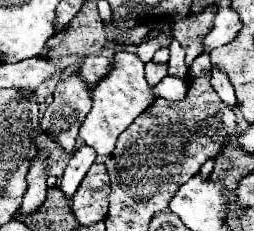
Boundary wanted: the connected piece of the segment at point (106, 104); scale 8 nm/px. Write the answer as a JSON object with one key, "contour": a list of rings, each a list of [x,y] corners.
{"contour":[[[117,52],[115,54],[116,65],[113,70],[95,86],[97,100],[93,98],[93,110],[85,118],[79,136],[81,140],[95,148],[99,156],[109,156],[115,148],[115,142],[119,134],[147,108],[151,106],[157,98],[165,100],[181,100],[189,92],[189,78],[175,78],[175,76],[165,76],[157,86],[149,86],[145,76],[143,76],[144,63],[131,52]]]}

